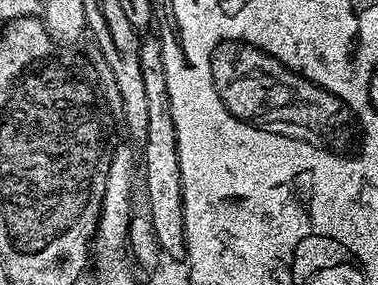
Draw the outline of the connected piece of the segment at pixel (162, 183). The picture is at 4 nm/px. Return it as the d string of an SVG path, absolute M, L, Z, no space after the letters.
M156 37L145 38L141 43L139 64L143 68L143 85L147 87L147 112L151 112L151 120L147 120L147 136L143 143L145 149L145 166L143 162L143 178L145 174L144 201L151 208L151 224L155 227L155 236L161 245L162 255L185 258L185 225L183 224L183 184L179 172L179 148L175 136L175 120L171 120L171 108L167 96L167 76L163 72L163 52L161 43Z

